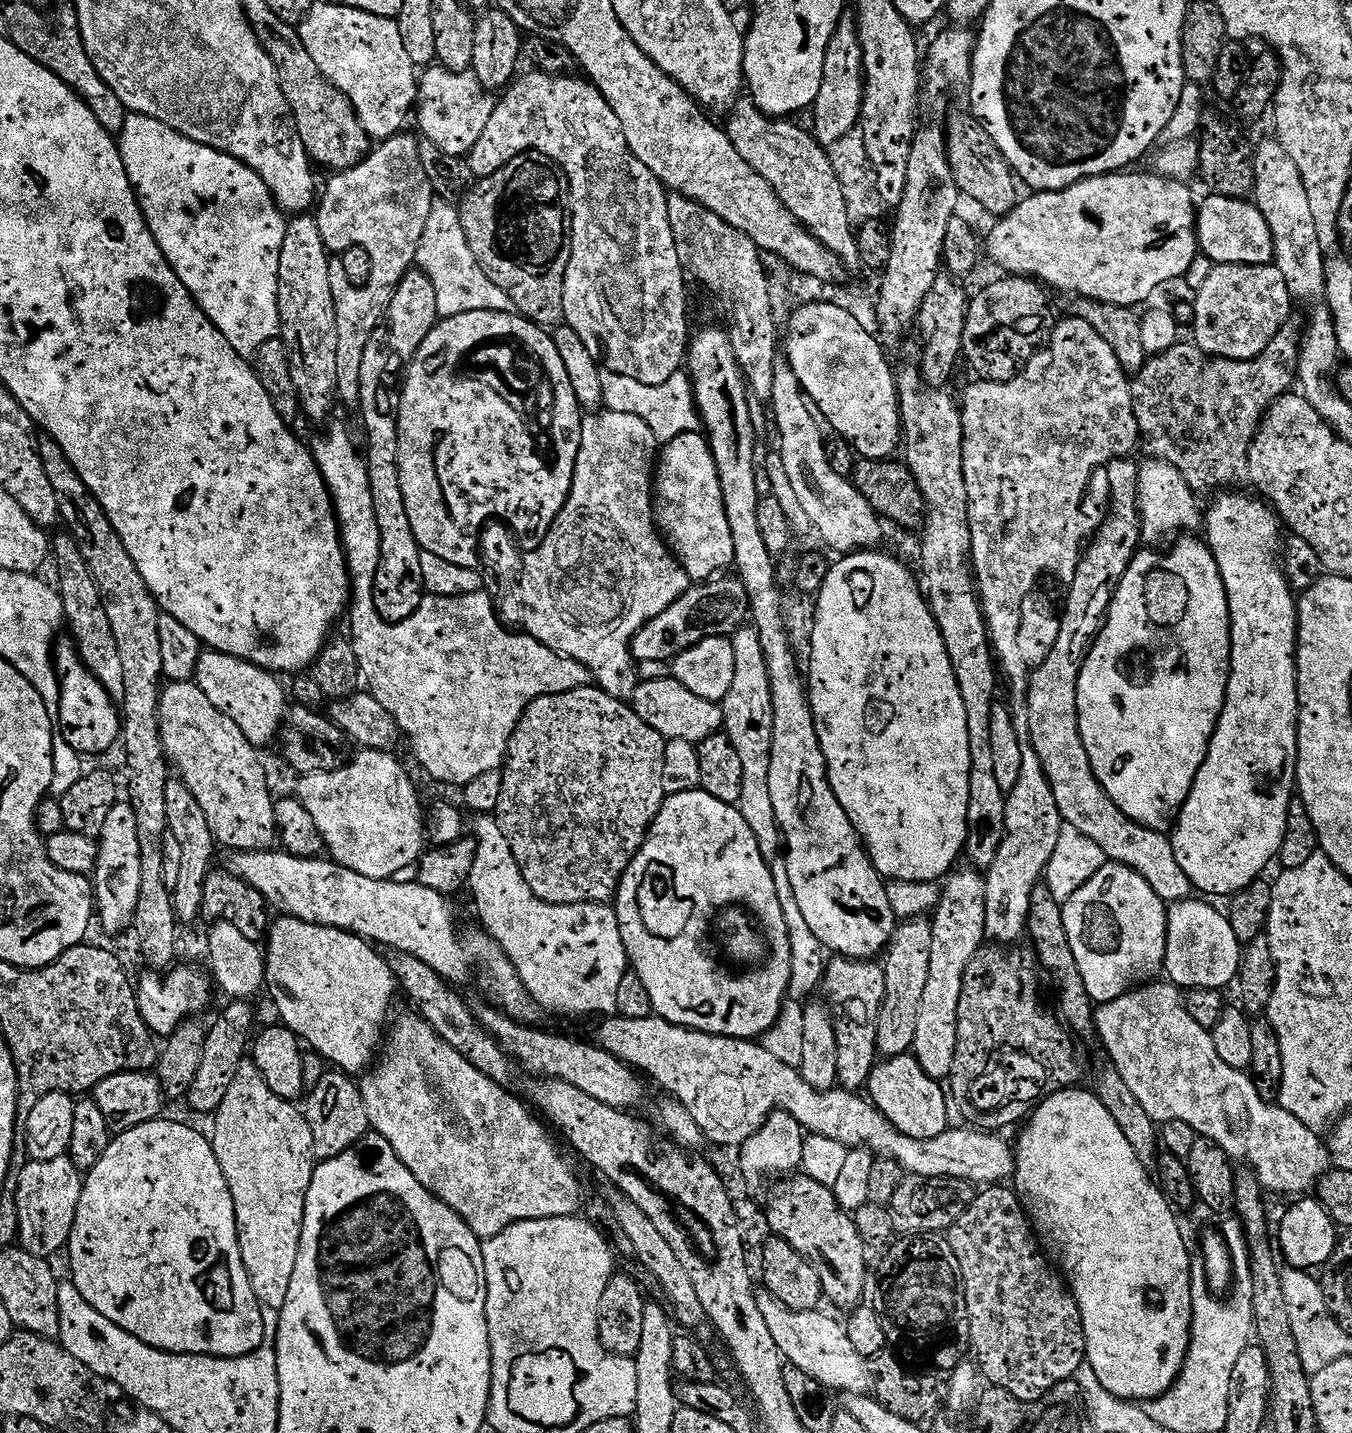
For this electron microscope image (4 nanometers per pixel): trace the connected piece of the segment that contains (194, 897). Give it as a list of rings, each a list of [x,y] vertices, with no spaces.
[[[179,778],[169,779],[166,786],[166,818],[169,833],[182,850],[182,866],[178,870],[178,882],[171,889],[172,905],[176,911],[176,919],[181,925],[192,924],[196,919],[201,919],[204,910],[202,894],[206,878],[214,868],[212,855],[218,852],[218,845],[212,836],[210,822],[206,822],[206,814],[198,804],[198,798],[190,794],[188,787]]]

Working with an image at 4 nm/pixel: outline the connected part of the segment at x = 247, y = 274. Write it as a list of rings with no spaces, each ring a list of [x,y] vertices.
[[[129,114],[118,133],[118,143],[122,166],[126,166],[136,201],[166,262],[237,354],[255,357],[258,346],[277,339],[280,334],[278,262],[288,229],[285,213],[250,166],[178,134],[178,130],[158,122],[158,118]]]

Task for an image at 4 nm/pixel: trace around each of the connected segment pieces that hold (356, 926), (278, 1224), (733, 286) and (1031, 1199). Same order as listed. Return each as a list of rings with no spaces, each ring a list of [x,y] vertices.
[[[269,850],[232,852],[229,857],[227,871],[254,886],[275,911],[277,908],[277,913],[297,916],[307,924],[325,924],[355,932],[373,945],[385,944],[388,950],[414,954],[414,958],[422,958],[430,970],[453,986],[466,983],[477,968],[480,984],[488,991],[487,999],[501,1012],[529,1026],[542,1016],[542,1009],[532,1001],[514,962],[510,962],[499,942],[479,927],[460,933],[451,901],[440,892],[416,880],[366,878],[322,856],[307,860],[283,850]]]
[[[245,1058],[238,1066],[230,1094],[214,1114],[216,1125],[210,1131],[218,1166],[222,1166],[230,1198],[234,1198],[236,1233],[250,1286],[254,1286],[261,1306],[277,1310],[286,1306],[290,1278],[294,1278],[306,1194],[318,1163],[308,1117],[296,1107],[293,1101],[278,1098],[266,1086],[255,1060]]]
[[[677,194],[669,195],[668,209],[670,210],[670,230],[674,230],[674,246],[678,250],[680,264],[689,277],[692,276],[700,284],[705,284],[710,291],[716,292],[716,304],[724,315],[723,323],[730,338],[730,346],[734,350],[734,358],[744,374],[744,382],[753,397],[756,396],[764,402],[771,401],[774,390],[774,362],[778,358],[778,321],[774,318],[774,310],[770,306],[770,286],[768,285],[769,273],[764,272],[764,260],[756,243],[742,230],[734,230],[730,222],[722,222],[718,214],[706,210],[693,200]]]
[[[1083,1087],[1065,1088],[1052,1096],[1045,1096],[1036,1105],[1030,1119],[1023,1125],[1024,1133],[1020,1141],[1015,1141],[1016,1171],[1014,1173],[1014,1191],[1020,1198],[1020,1205],[1032,1221],[1032,1227],[1040,1241],[1040,1247],[1050,1257],[1051,1263],[1062,1273],[1063,1279],[1072,1290],[1072,1296],[1078,1302],[1078,1310],[1082,1314],[1082,1326],[1086,1334],[1086,1363],[1098,1374],[1098,1382],[1110,1390],[1120,1400],[1143,1402],[1156,1399],[1170,1390],[1172,1384],[1180,1376],[1187,1361],[1188,1348],[1192,1338],[1192,1302],[1191,1302],[1191,1264],[1193,1257],[1188,1256],[1188,1244],[1180,1233],[1180,1224],[1176,1221],[1169,1199],[1161,1191],[1159,1183],[1150,1175],[1149,1169],[1138,1162],[1138,1154],[1126,1142],[1118,1122],[1110,1118],[1110,1110],[1102,1106],[1095,1091],[1083,1092]]]

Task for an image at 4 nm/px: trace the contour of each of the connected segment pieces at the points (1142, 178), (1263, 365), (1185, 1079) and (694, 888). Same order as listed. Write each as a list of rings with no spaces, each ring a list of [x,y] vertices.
[[[1125,170],[1112,172],[1109,176],[1091,176],[1085,180],[1079,180],[1071,184],[1069,188],[1063,188],[1057,192],[1037,192],[1028,194],[1028,197],[1017,203],[1013,212],[999,217],[988,236],[988,256],[1000,268],[1005,268],[1005,273],[1013,276],[1026,276],[1049,289],[1057,288],[1060,292],[1072,292],[1073,297],[1085,296],[1098,302],[1110,302],[1114,306],[1126,306],[1132,308],[1143,300],[1148,300],[1163,284],[1184,276],[1192,268],[1196,256],[1198,260],[1198,245],[1196,243],[1196,210],[1197,201],[1192,201],[1192,192],[1189,185],[1183,180],[1167,180],[1164,177],[1148,172],[1136,172],[1137,170]]]
[[[1289,322],[1282,326],[1282,330],[1278,330],[1278,334],[1274,334],[1274,338],[1270,338],[1270,346],[1266,346],[1266,350],[1262,350],[1262,354],[1258,354],[1249,360],[1231,360],[1230,358],[1222,358],[1221,356],[1207,356],[1195,343],[1177,342],[1170,350],[1166,350],[1157,356],[1148,356],[1141,366],[1140,371],[1131,377],[1132,385],[1132,406],[1134,408],[1134,418],[1138,424],[1142,448],[1148,451],[1149,457],[1157,460],[1165,460],[1170,462],[1170,466],[1174,466],[1178,470],[1178,474],[1182,474],[1182,478],[1186,478],[1186,482],[1192,487],[1193,492],[1203,494],[1203,492],[1219,493],[1221,490],[1232,490],[1240,483],[1248,480],[1248,454],[1252,439],[1256,436],[1256,432],[1260,429],[1260,421],[1264,419],[1264,413],[1278,398],[1289,395],[1293,391],[1294,385],[1297,383],[1296,371],[1298,370],[1298,362],[1300,361],[1300,338],[1302,335],[1301,325],[1295,322]]]
[[[1149,982],[1139,988],[1134,988],[1124,996],[1119,996],[1110,1002],[1099,1005],[1094,1012],[1094,1032],[1095,1035],[1100,1035],[1100,1040],[1104,1043],[1105,1050],[1108,1051],[1107,1059],[1118,1070],[1118,1074],[1122,1074],[1122,1078],[1126,1081],[1126,1086],[1130,1086],[1134,1098],[1138,1098],[1138,1102],[1142,1102],[1142,1107],[1146,1110],[1146,1114],[1150,1114],[1150,1118],[1155,1120],[1157,1125],[1160,1126],[1171,1120],[1186,1122],[1186,1126],[1190,1126],[1195,1130],[1197,1137],[1218,1142],[1218,1146],[1222,1146],[1222,1150],[1226,1150],[1226,1154],[1234,1162],[1245,1160],[1248,1163],[1245,1165],[1258,1178],[1260,1187],[1269,1193],[1300,1192],[1296,1194],[1304,1194],[1307,1193],[1304,1192],[1307,1188],[1308,1191],[1315,1189],[1319,1180],[1327,1172],[1332,1171],[1334,1167],[1332,1153],[1328,1150],[1325,1137],[1319,1132],[1310,1130],[1310,1126],[1306,1126],[1301,1120],[1294,1118],[1294,1114],[1290,1114],[1286,1109],[1281,1108],[1279,1103],[1264,1100],[1262,1094],[1258,1094],[1256,1083],[1252,1081],[1252,1077],[1248,1072],[1239,1072],[1234,1070],[1234,1066],[1226,1066],[1226,1062],[1222,1062],[1222,1058],[1218,1058],[1218,1050],[1214,1050],[1211,1031],[1198,1026],[1198,1022],[1194,1018],[1190,1018],[1190,1010],[1186,1010],[1184,1005],[1184,992],[1171,982],[1163,982],[1164,984],[1156,983]]]
[[[702,790],[668,796],[650,826],[644,845],[636,851],[635,858],[624,871],[624,877],[620,879],[620,886],[614,897],[614,907],[631,971],[636,972],[638,978],[642,978],[646,991],[650,993],[652,1011],[661,1020],[677,1024],[680,1028],[693,1028],[696,1032],[708,1032],[712,1036],[729,1036],[735,1040],[751,1041],[764,1037],[770,1030],[770,1026],[778,1022],[778,1014],[785,1000],[788,999],[790,986],[790,934],[775,890],[769,861],[764,859],[762,850],[758,850],[758,838],[754,838],[754,830],[746,826],[746,818],[742,818],[737,805],[718,802],[718,798]]]

